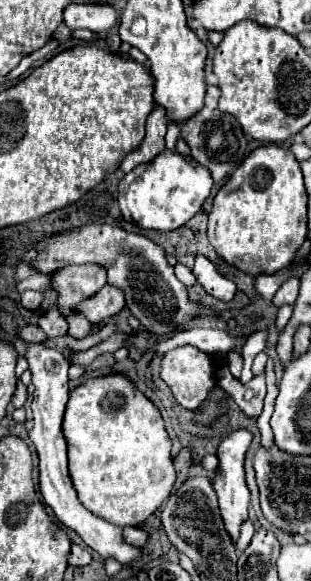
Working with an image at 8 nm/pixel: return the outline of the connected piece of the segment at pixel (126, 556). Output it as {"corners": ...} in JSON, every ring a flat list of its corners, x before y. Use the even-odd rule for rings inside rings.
{"corners":[[30,343,24,359,28,361,32,373,32,413,34,413,34,427,28,431,30,441,34,443,38,457,40,457,40,493,46,505,52,507,56,519,78,533,78,537,94,549,102,559,116,559,122,565,130,565,132,561,140,559,142,549,124,543,124,533,120,527,92,515,76,497,76,489,68,475,68,457,66,457,66,441,62,435,62,419,64,409,68,403,68,361,62,357,58,349,50,349,40,343]]}

